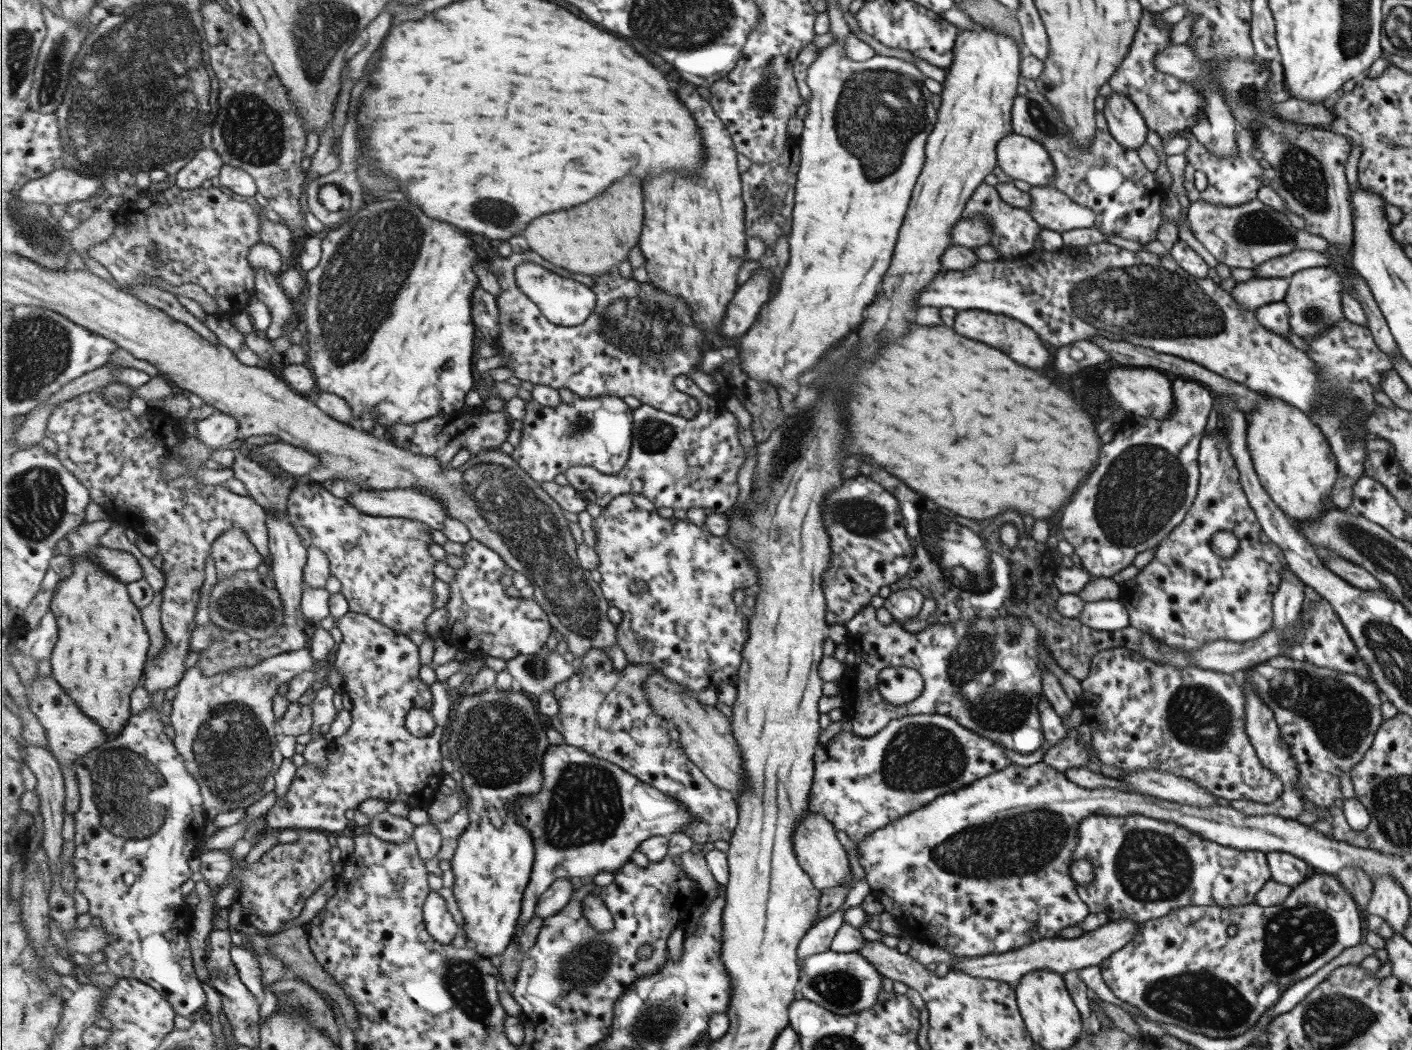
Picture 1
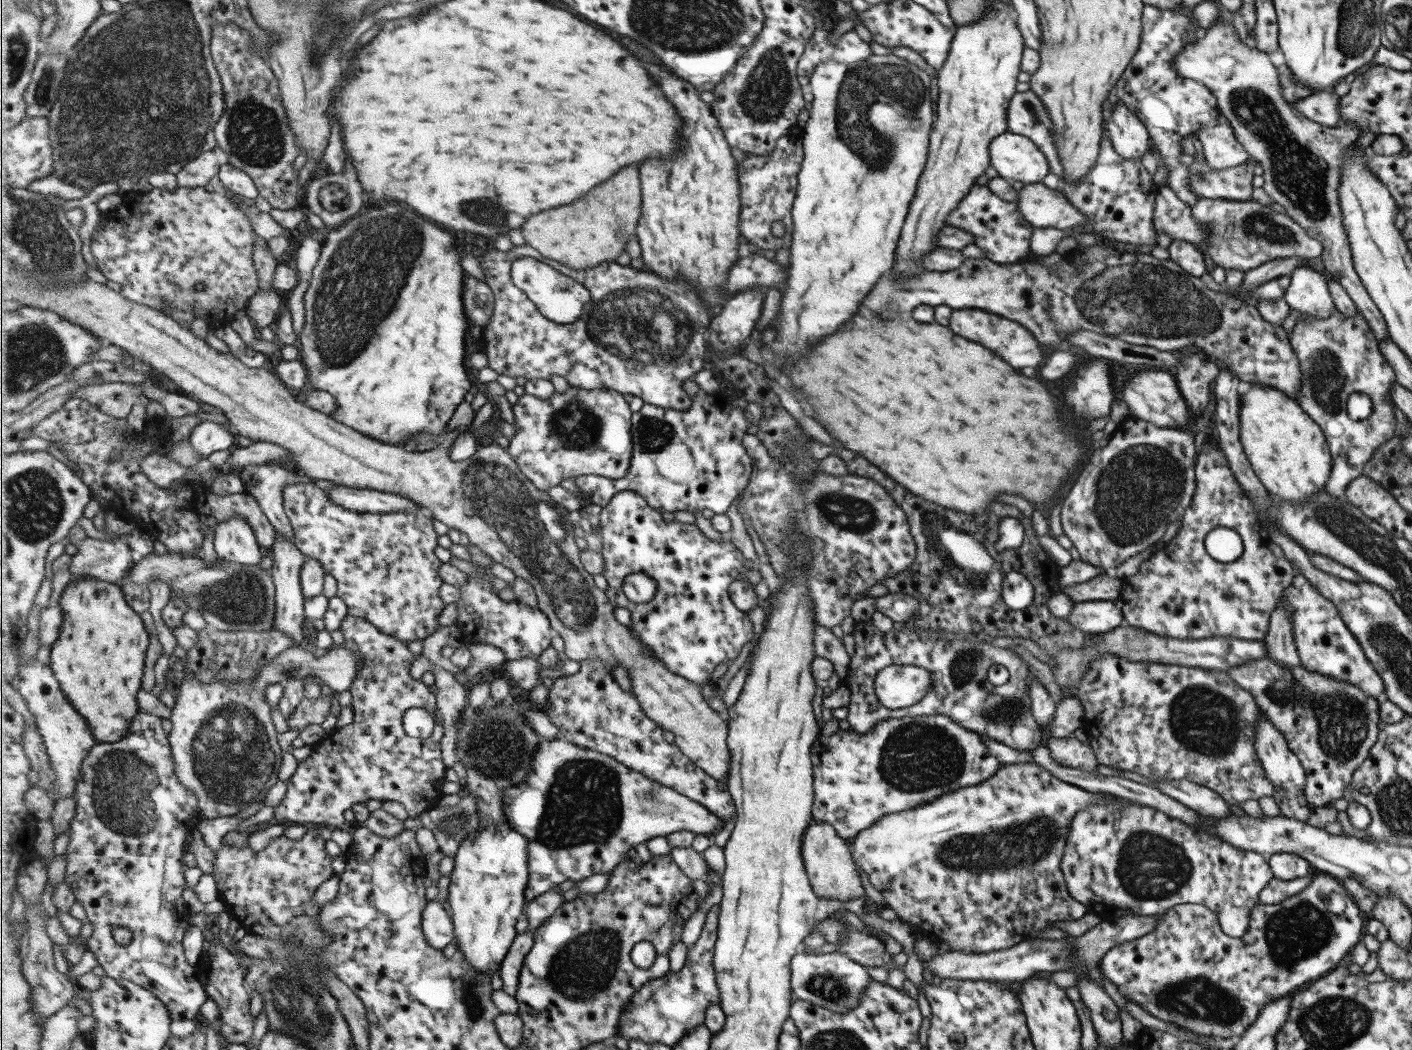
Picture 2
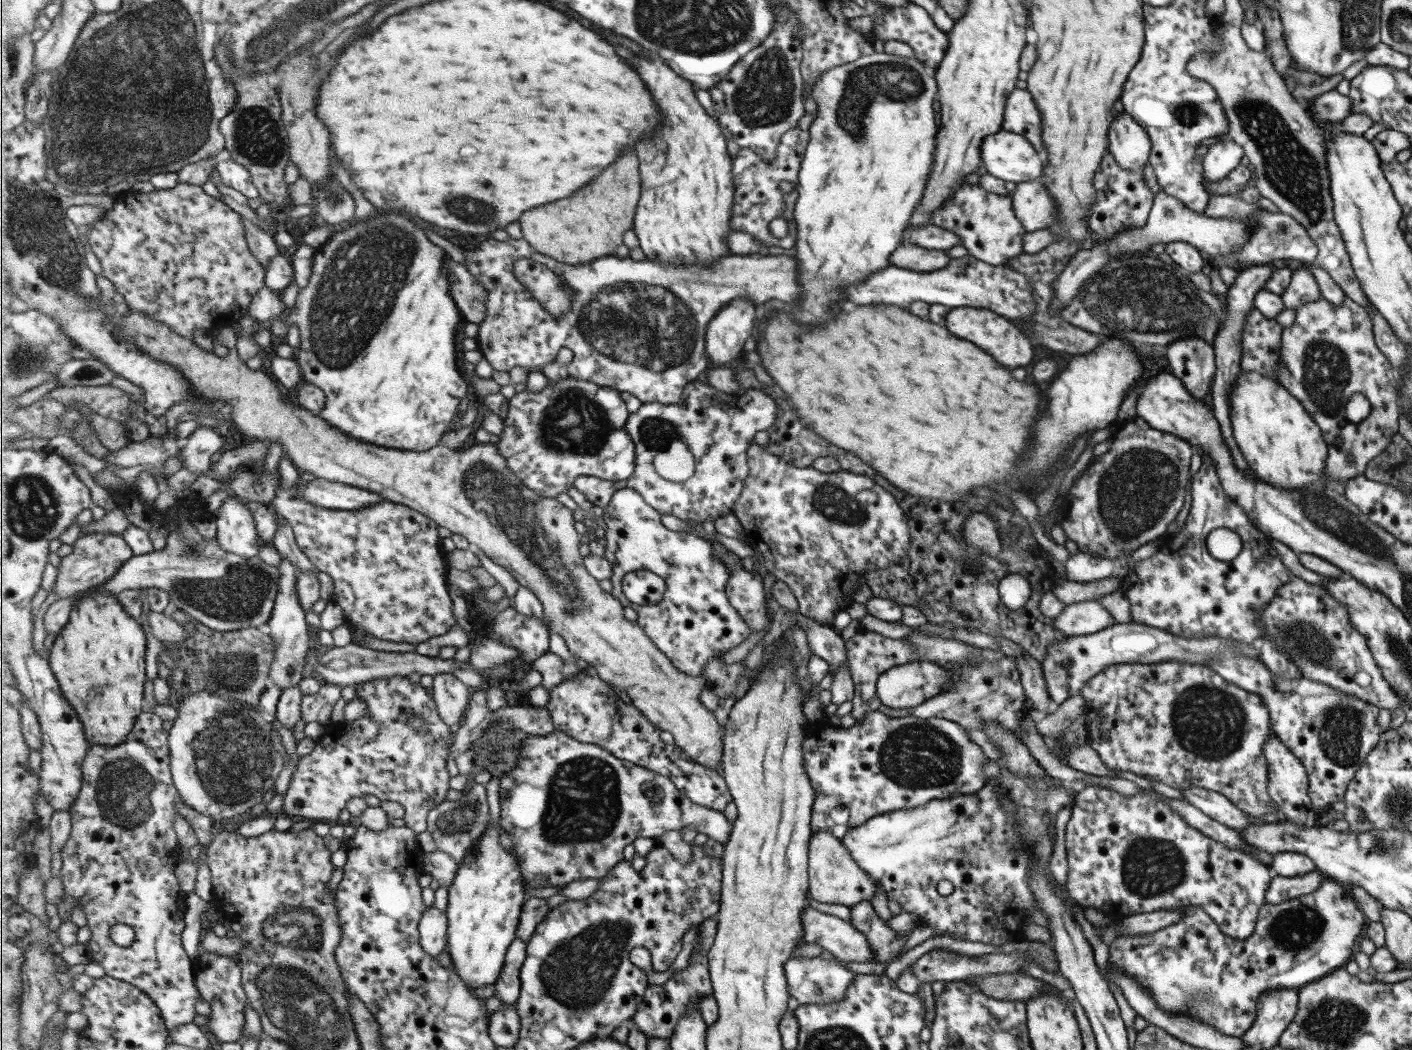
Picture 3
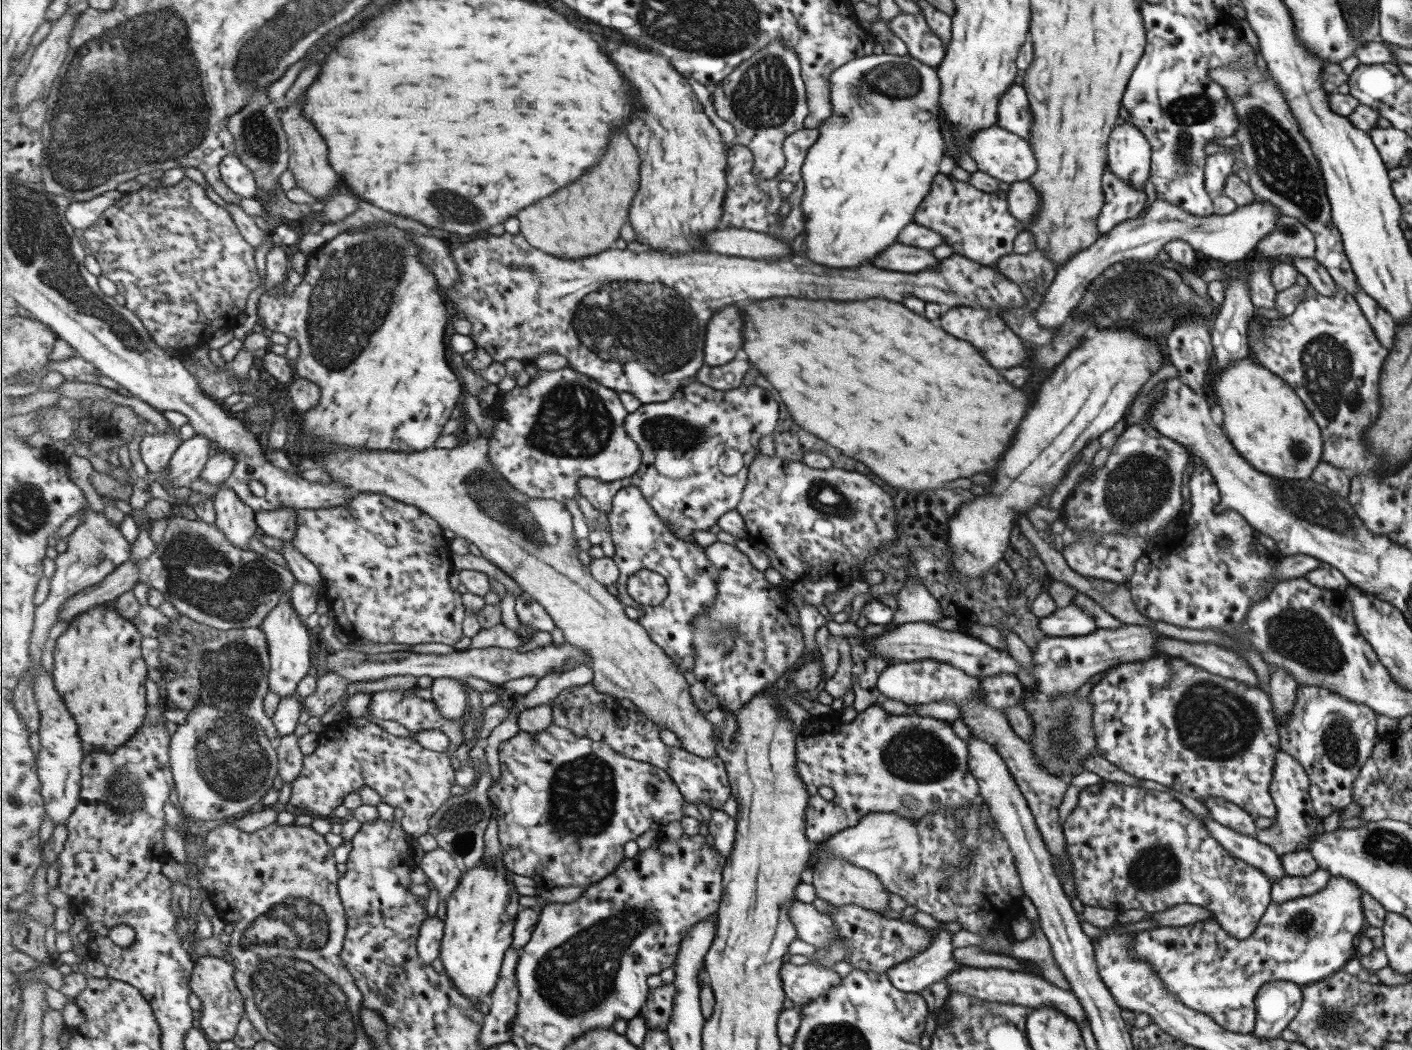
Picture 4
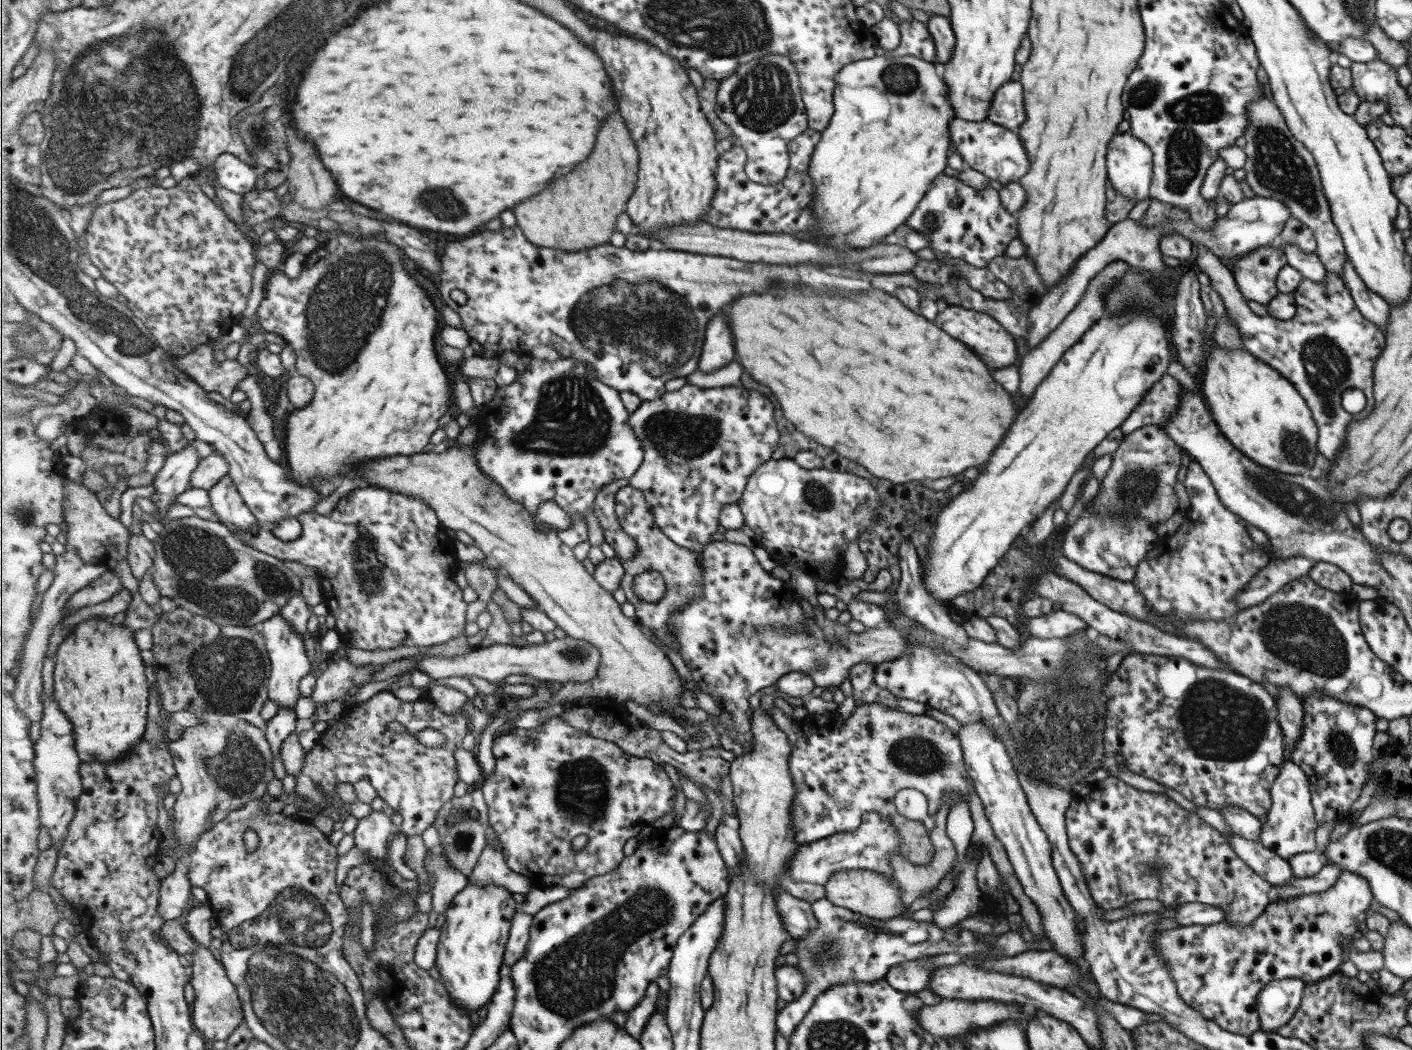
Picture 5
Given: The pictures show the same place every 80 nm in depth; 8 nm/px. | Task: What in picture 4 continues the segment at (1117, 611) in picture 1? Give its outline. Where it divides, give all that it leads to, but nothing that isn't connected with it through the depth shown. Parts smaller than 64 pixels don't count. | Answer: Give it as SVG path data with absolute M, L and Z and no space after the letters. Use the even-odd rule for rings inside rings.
M1074 604L1056 608L1050 615L1040 617L1038 629L1047 637L1081 636L1096 629L1094 618Z

